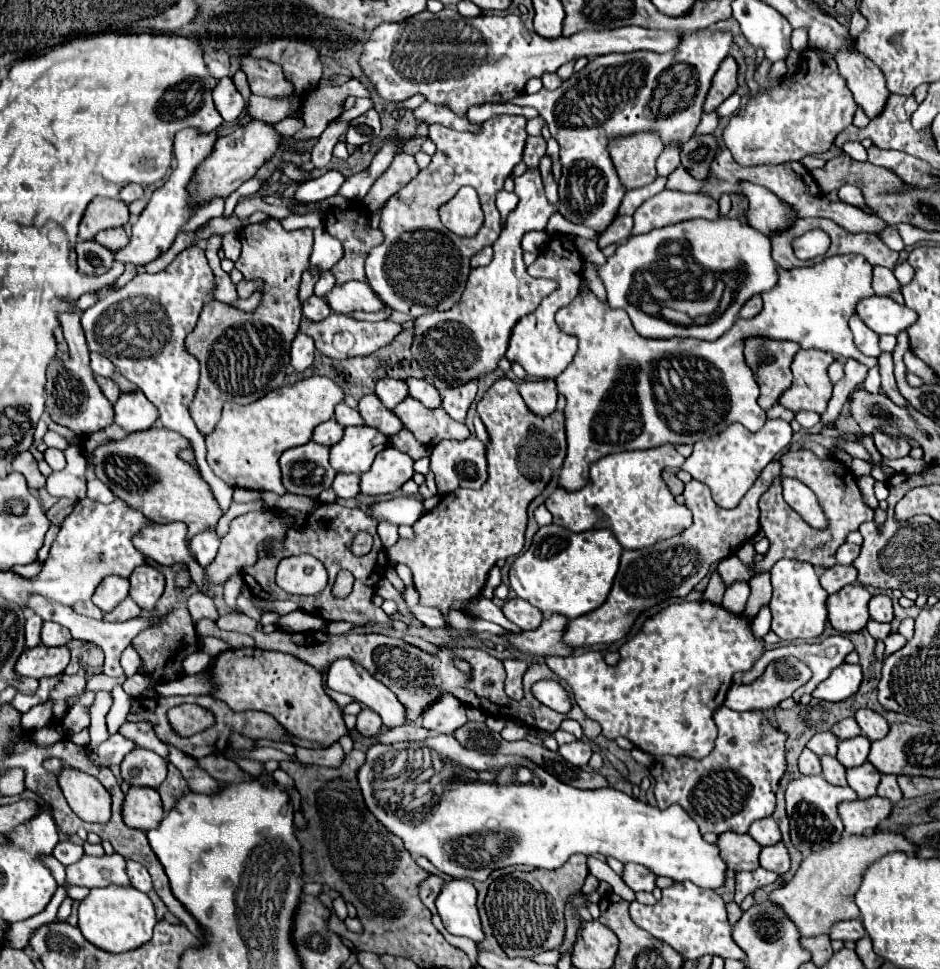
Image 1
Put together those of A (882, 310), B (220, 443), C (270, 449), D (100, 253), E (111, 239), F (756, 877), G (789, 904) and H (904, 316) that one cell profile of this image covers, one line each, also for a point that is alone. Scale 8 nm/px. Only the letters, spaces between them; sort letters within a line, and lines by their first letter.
A H
B C
D
E
F
G

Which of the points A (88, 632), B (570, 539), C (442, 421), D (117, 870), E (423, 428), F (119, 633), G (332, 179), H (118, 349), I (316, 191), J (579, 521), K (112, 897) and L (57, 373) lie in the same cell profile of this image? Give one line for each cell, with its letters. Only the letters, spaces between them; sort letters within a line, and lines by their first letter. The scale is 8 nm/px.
A F
B
C E
D
G I
H
J
K
L

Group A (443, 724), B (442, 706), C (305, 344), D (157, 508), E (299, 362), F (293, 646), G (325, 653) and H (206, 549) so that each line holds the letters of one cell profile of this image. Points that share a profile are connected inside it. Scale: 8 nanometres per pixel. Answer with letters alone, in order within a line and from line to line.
A B
C E
D
F G
H

